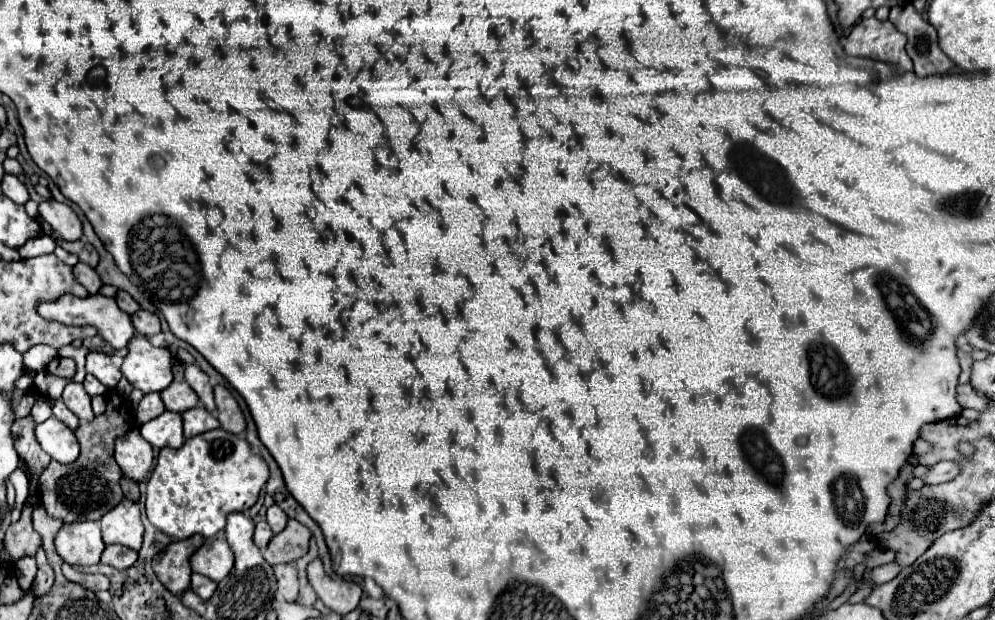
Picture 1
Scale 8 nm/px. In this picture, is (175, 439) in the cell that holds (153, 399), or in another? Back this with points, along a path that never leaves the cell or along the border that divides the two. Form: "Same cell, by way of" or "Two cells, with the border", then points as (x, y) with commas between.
Two cells, with the border (138, 425), (145, 424), (146, 422), (149, 422), (150, 420), (157, 418), (166, 410)

